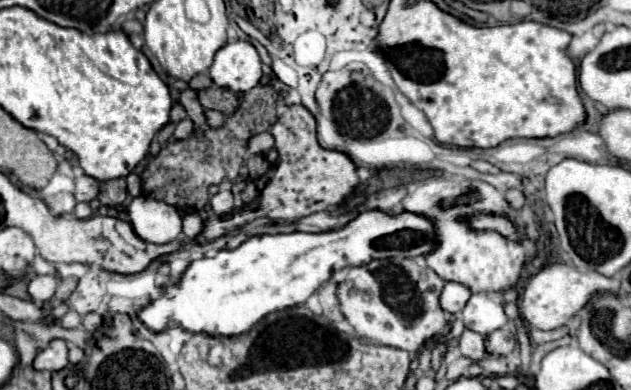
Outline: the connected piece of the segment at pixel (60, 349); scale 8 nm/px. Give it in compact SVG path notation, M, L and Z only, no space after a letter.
M52 340L44 350L38 352L38 356L34 358L34 368L36 370L50 370L50 372L58 372L62 368L66 368L68 362L68 346L64 340Z

